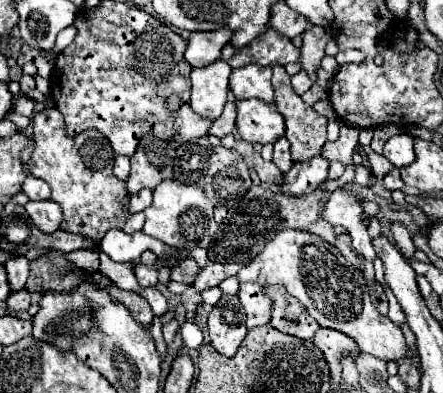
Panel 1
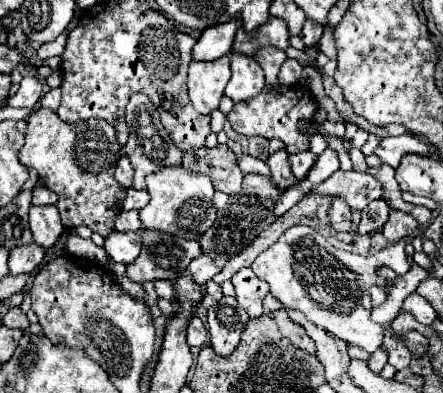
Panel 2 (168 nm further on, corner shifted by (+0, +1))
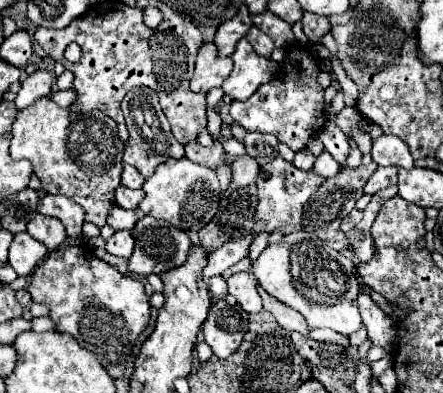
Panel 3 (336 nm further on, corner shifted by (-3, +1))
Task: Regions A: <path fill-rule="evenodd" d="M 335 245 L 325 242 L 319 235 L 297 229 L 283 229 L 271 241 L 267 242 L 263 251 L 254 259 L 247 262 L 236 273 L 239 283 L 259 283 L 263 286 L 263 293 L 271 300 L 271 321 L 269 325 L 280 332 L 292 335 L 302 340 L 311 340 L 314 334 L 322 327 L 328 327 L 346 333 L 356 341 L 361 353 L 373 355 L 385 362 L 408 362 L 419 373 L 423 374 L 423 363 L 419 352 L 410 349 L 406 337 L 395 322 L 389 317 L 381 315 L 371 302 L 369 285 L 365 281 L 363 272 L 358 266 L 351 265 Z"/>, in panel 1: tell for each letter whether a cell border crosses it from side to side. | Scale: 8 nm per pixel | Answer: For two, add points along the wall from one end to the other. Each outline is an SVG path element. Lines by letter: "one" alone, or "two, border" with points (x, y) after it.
A: two, border (263, 286), (265, 284), (281, 284), (321, 325)

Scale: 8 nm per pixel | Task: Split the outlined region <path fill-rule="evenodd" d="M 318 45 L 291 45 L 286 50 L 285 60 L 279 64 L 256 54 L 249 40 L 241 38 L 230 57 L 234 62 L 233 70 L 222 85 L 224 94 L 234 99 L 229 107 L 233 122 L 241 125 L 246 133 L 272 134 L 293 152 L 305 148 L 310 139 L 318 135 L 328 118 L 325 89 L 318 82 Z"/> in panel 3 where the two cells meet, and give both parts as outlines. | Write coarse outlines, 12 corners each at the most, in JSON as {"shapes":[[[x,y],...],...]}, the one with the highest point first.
{"shapes":[[[246,37],[230,58],[222,90],[247,100],[279,75],[280,64],[256,54]],[[318,43],[291,45],[279,75],[231,102],[246,133],[293,152],[328,118]]]}

